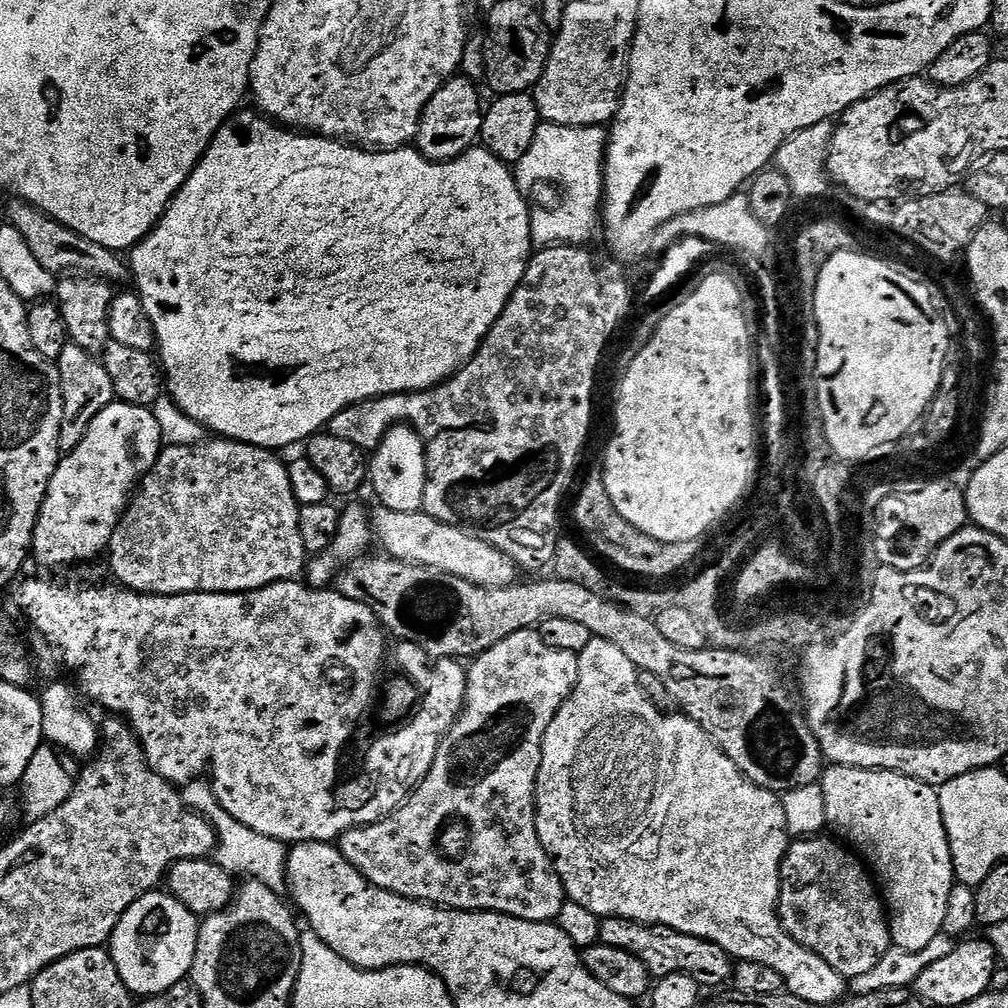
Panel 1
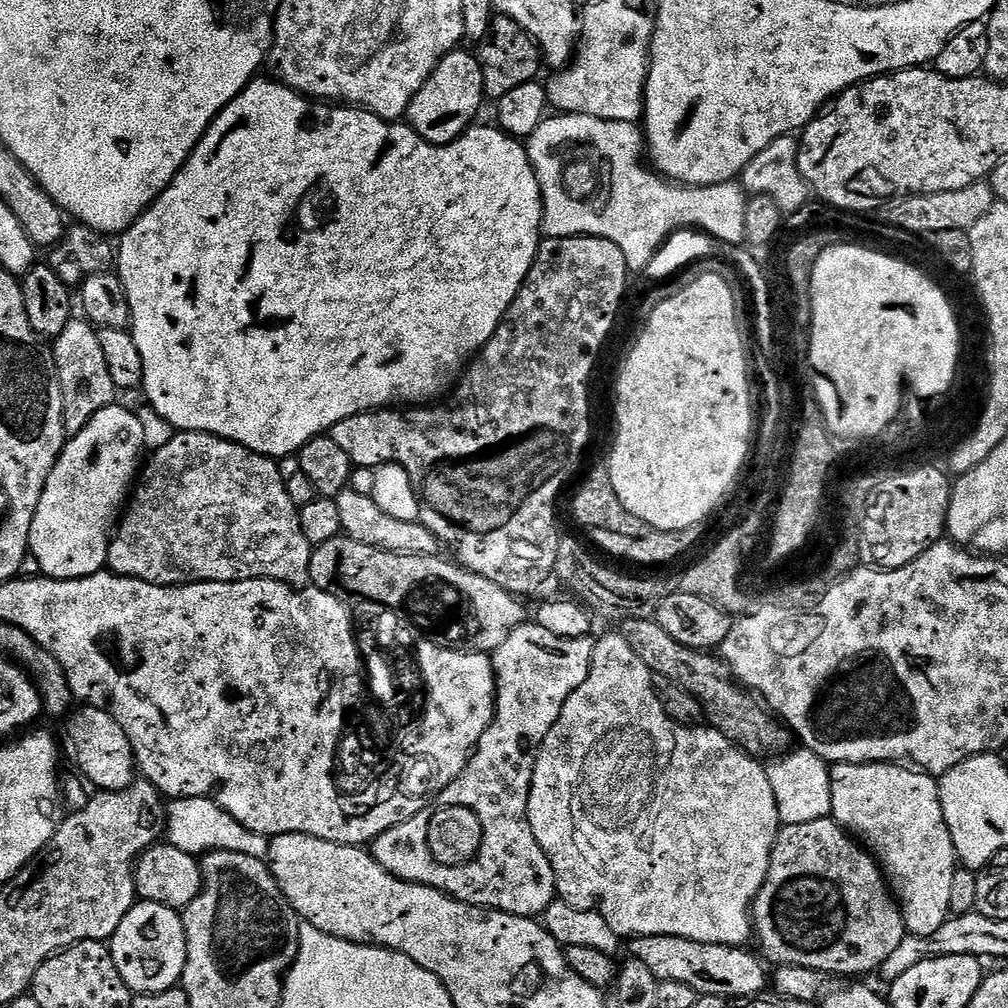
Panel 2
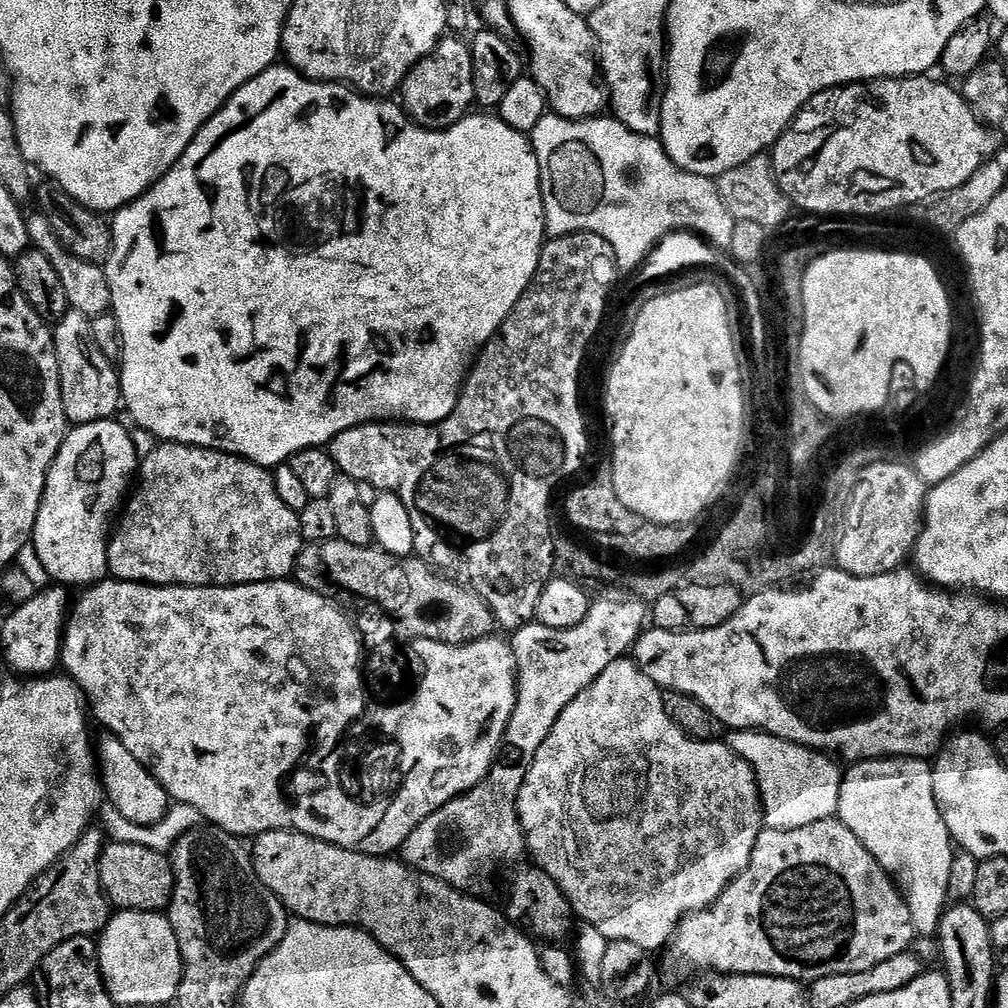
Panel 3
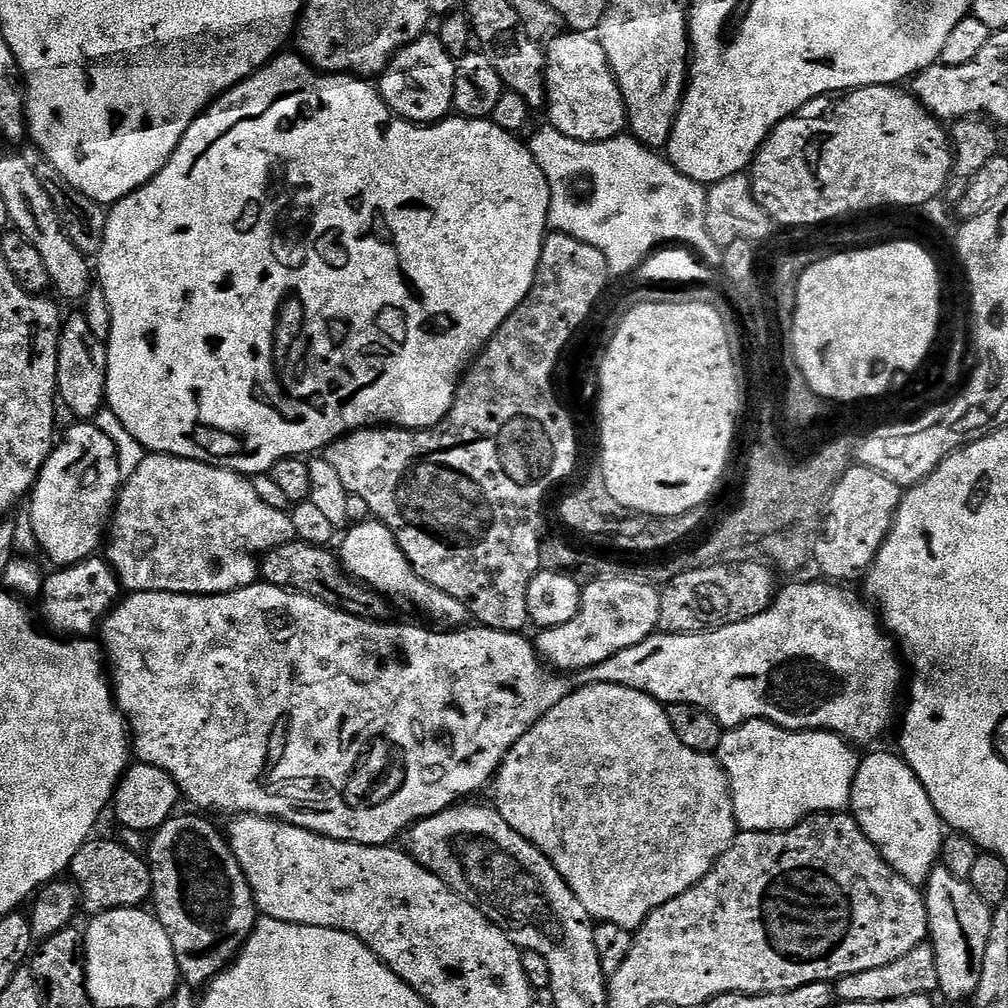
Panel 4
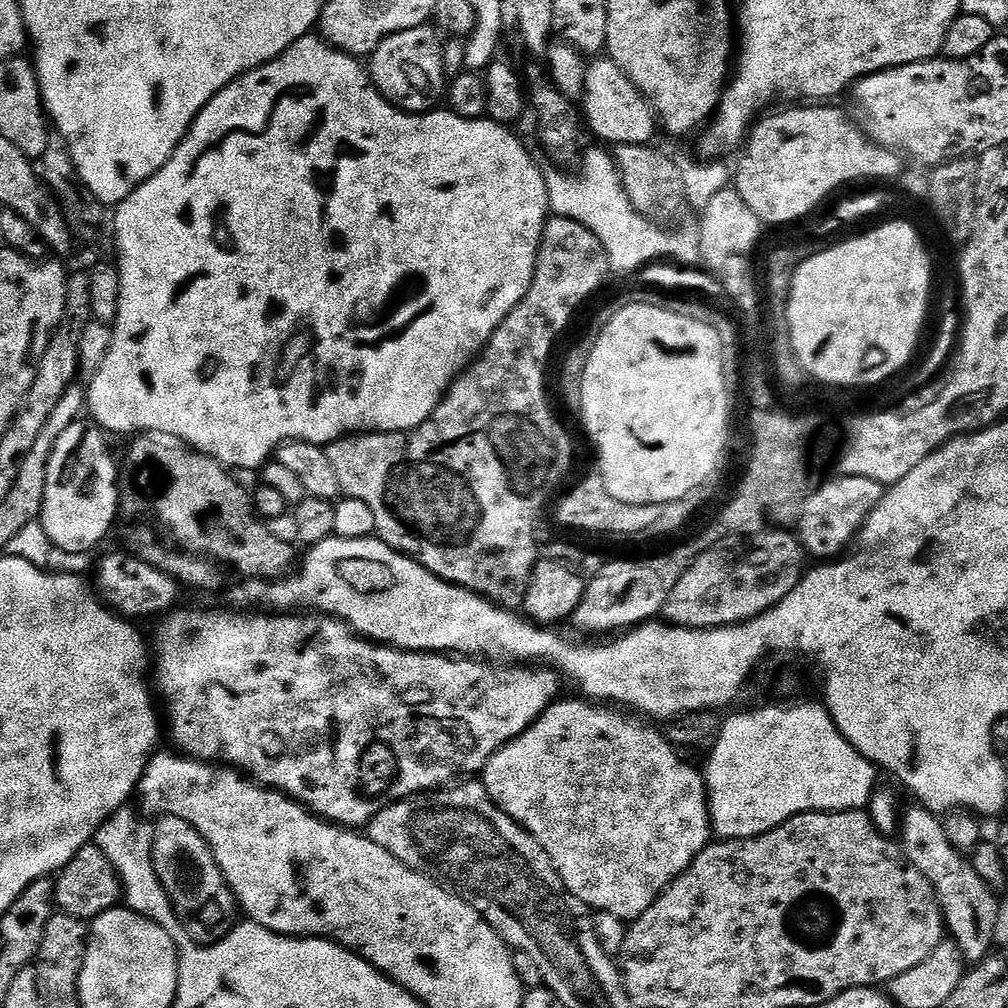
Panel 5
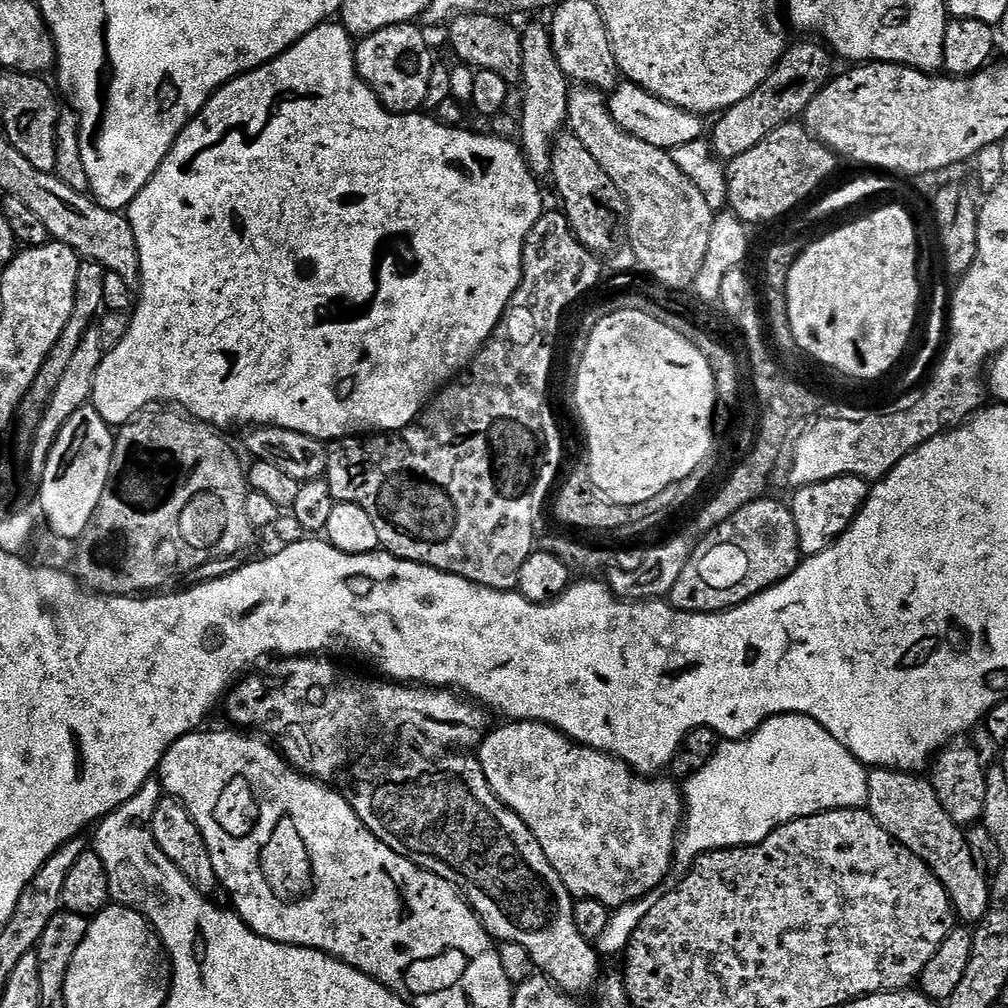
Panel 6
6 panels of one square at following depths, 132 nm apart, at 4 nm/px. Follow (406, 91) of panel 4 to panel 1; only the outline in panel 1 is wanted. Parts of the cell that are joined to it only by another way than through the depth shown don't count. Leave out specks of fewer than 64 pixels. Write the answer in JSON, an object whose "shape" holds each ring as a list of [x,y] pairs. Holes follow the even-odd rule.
{"shape":[[[457,74],[440,87],[438,94],[430,98],[420,119],[420,129],[414,141],[415,147],[428,160],[456,160],[480,140],[480,131],[486,111],[480,105],[480,92],[475,83],[463,74]]]}

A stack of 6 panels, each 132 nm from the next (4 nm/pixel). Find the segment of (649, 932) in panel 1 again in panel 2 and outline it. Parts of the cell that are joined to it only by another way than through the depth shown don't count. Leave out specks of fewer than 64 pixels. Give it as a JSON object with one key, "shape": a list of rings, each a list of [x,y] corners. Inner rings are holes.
{"shape":[[[638,936],[629,939],[627,944],[627,955],[646,966],[657,981],[684,982],[701,996],[747,1001],[759,997],[763,993],[760,991],[770,984],[769,973],[764,973],[765,965],[744,952],[748,950],[736,946],[690,942],[677,936]]]}

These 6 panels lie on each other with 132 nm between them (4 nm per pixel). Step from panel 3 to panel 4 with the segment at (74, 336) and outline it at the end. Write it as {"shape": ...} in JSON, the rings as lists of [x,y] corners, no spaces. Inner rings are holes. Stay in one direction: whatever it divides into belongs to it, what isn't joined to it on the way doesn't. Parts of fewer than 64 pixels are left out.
{"shape":[[[76,312],[65,319],[61,327],[60,349],[58,350],[58,370],[56,371],[58,400],[76,415],[80,422],[88,422],[105,407],[107,394],[107,374],[102,359],[102,344],[92,336],[89,324],[82,312]]]}

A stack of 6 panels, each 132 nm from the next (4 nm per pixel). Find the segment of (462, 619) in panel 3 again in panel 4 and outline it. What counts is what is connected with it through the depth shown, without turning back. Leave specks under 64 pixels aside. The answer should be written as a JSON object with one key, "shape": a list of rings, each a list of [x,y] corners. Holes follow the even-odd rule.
{"shape":[[[293,542],[276,548],[263,557],[260,565],[263,583],[279,588],[290,588],[293,592],[305,592],[308,596],[326,602],[331,608],[340,608],[351,616],[380,618],[384,612],[385,597],[361,586],[344,570],[343,563],[335,551],[309,544]]]}

